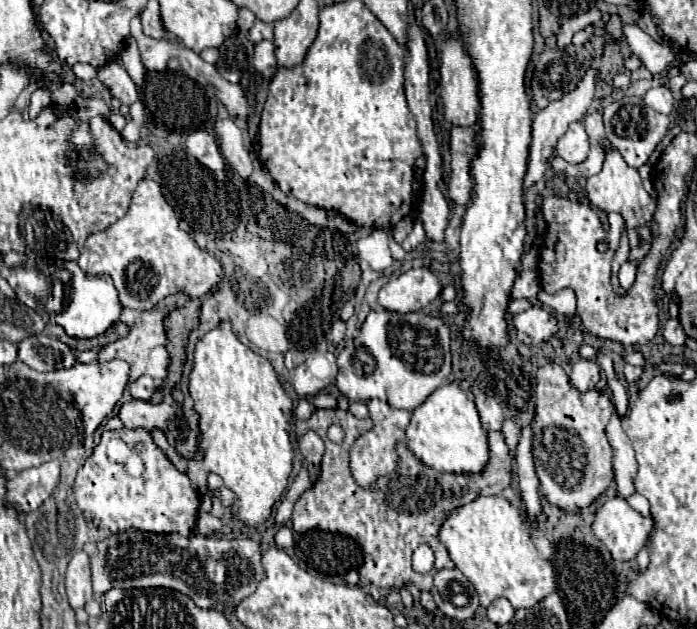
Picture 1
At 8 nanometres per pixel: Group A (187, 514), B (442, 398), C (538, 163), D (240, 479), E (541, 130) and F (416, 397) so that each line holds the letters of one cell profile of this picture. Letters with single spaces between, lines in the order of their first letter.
A
B
C E
D
F

